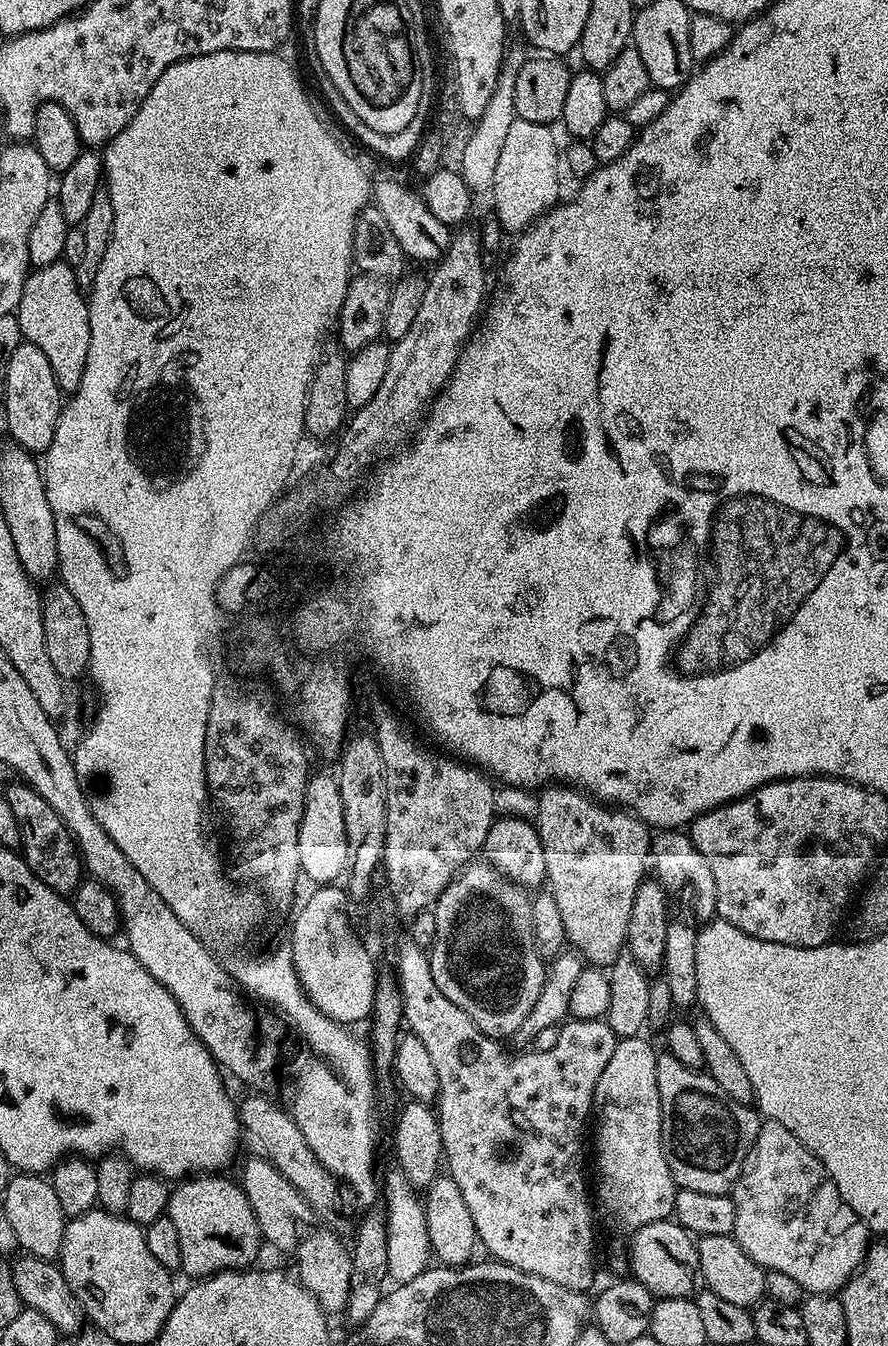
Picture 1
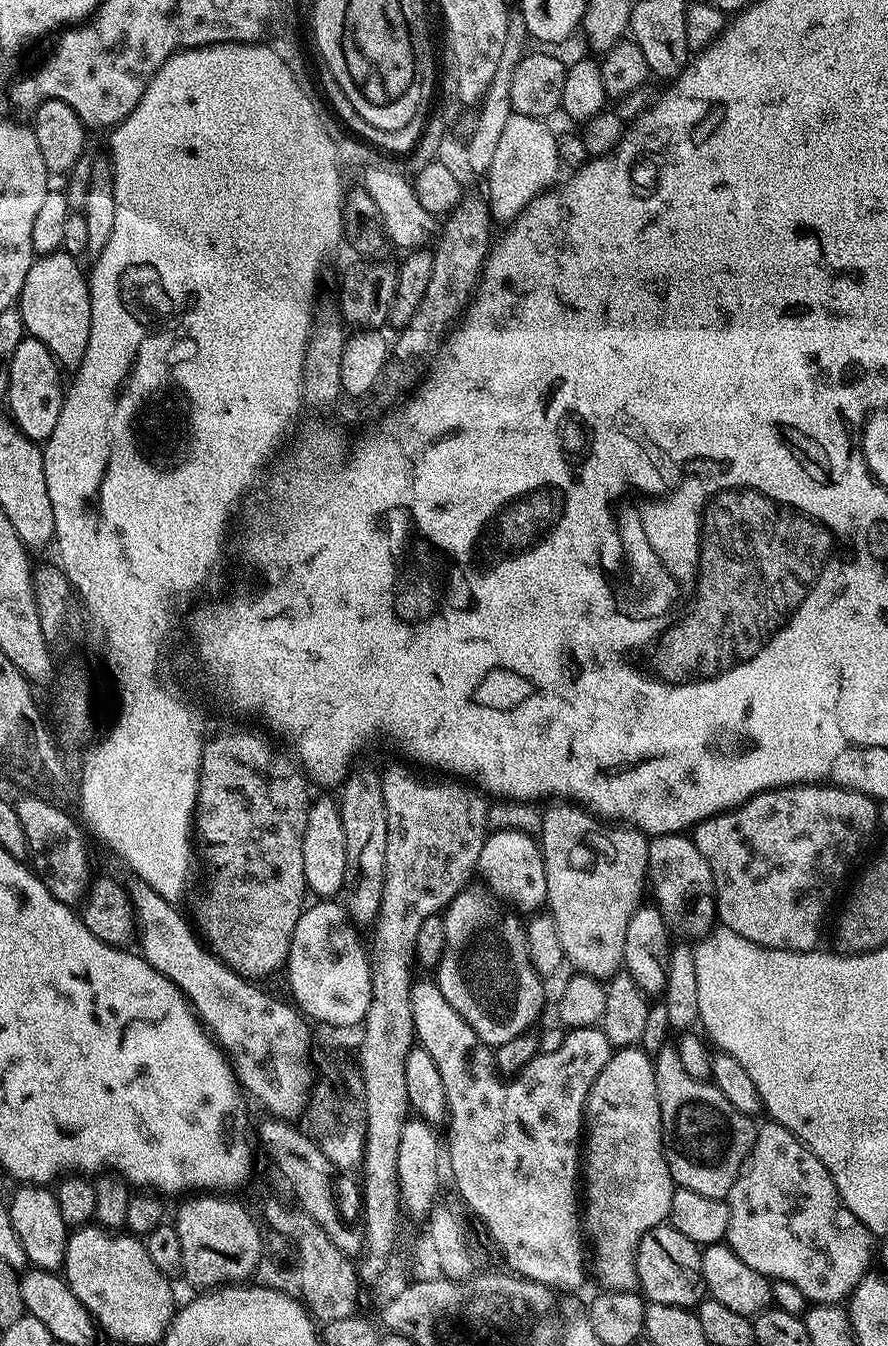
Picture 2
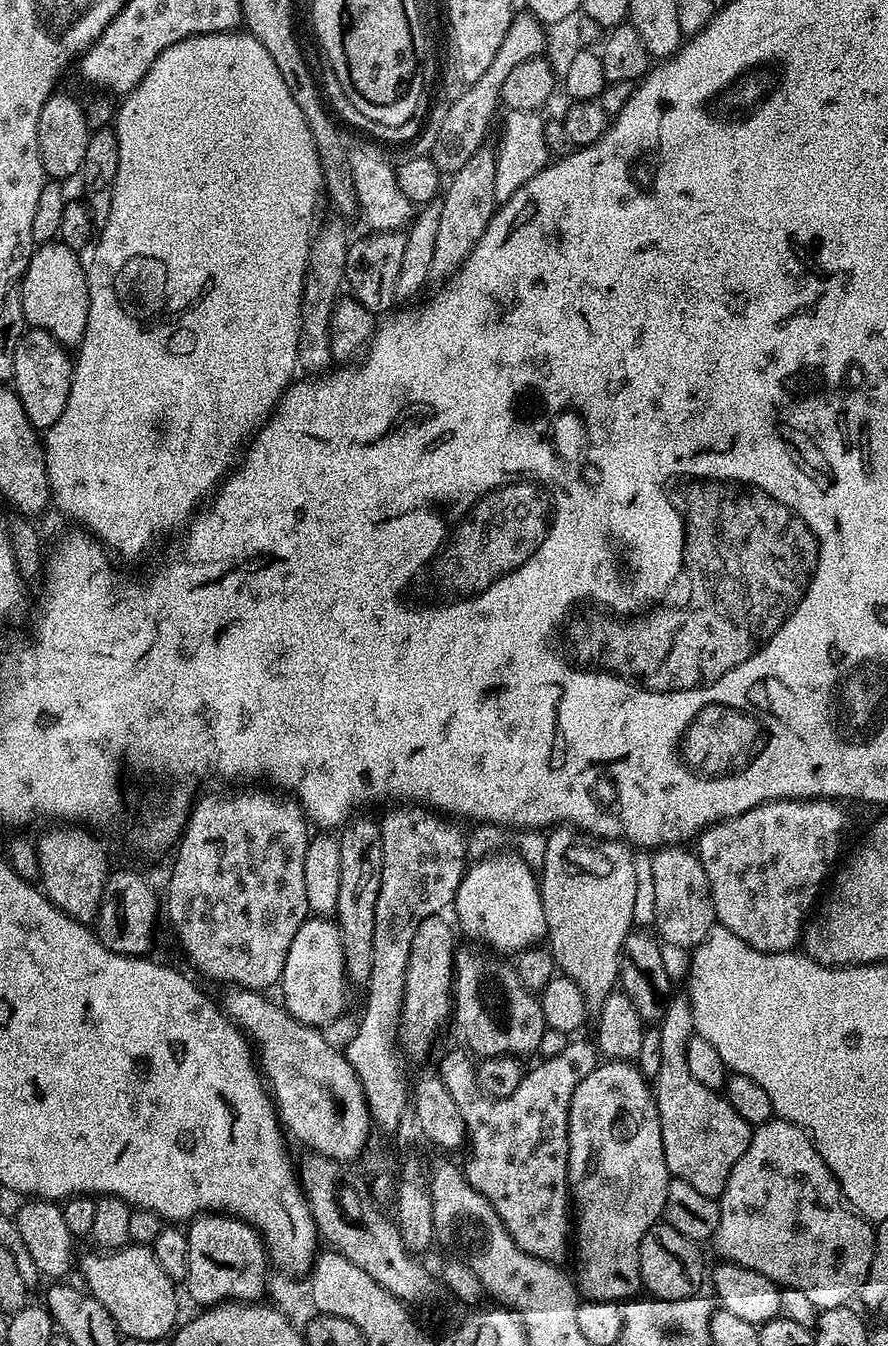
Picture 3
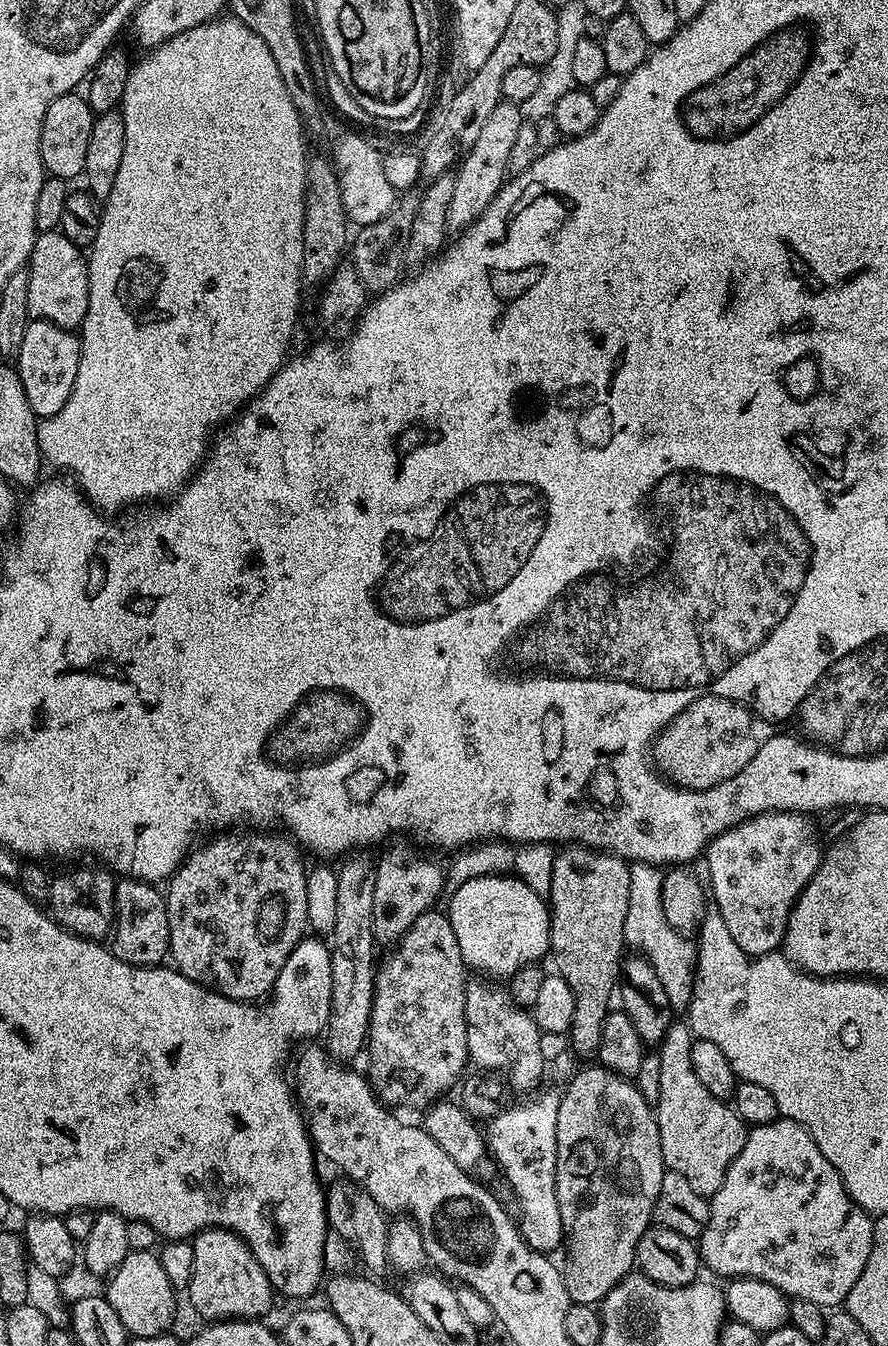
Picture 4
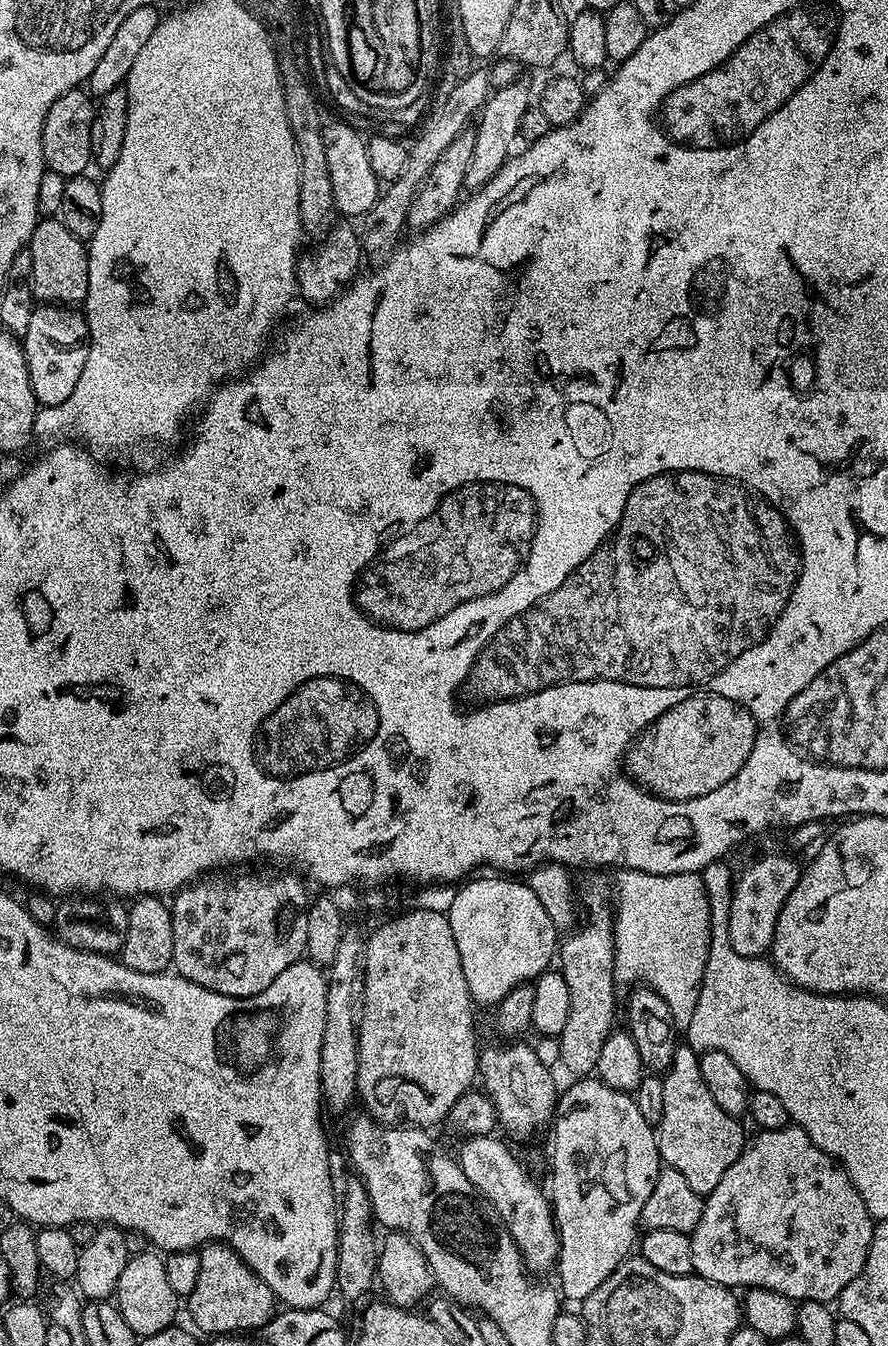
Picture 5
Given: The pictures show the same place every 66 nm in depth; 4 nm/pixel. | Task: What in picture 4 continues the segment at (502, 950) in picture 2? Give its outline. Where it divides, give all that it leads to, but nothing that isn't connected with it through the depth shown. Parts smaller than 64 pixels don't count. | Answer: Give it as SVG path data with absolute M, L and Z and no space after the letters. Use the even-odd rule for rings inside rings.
M480 978L477 984L469 983L467 987L465 987L464 993L466 994L466 1010L464 1013L466 1014L466 1046L468 1047L468 1058L469 1061L474 1065L477 1064L477 1069L480 1070L498 1070L494 1068L505 1068L508 1071L508 1076L506 1075L506 1084L509 1089L514 1093L516 1092L524 1092L520 1094L532 1094L537 1091L541 1087L540 1079L544 1076L544 1068L546 1068L546 1062L542 1058L542 1054L538 1050L538 1042L540 1041L540 1027L536 1025L536 1019L532 1017L531 1011L526 1008L520 1008L515 1002L512 1001L512 996L509 994L507 987L501 986L500 988L498 985L499 983L496 982L489 982L487 979Z

